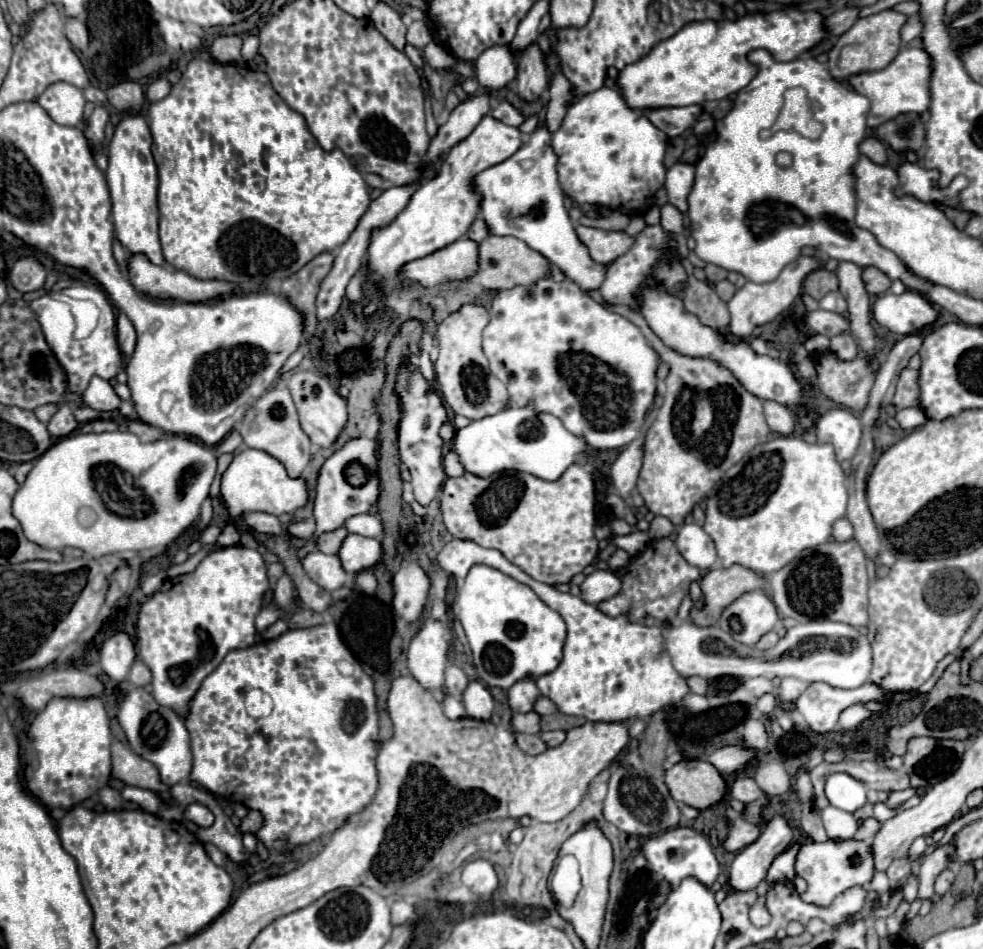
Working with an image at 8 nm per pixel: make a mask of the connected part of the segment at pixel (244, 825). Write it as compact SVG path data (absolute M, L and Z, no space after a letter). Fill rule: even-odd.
M249 810L249 814L241 822L241 832L257 832L263 826L263 816L257 810Z

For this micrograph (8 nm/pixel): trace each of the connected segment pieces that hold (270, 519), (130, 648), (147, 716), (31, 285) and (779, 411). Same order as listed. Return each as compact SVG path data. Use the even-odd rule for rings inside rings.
M249 512L249 514L243 514L243 520L245 520L245 526L251 528L253 532L261 532L267 536L281 534L281 522L277 520L277 516L271 516L265 512Z
M123 630L105 638L105 642L101 646L99 662L111 680L127 678L127 672L129 672L133 660L135 660L135 644Z
M131 688L119 704L117 712L119 724L129 740L129 746L133 752L137 752L141 758L153 762L159 770L161 780L167 786L173 786L177 782L185 782L191 772L191 746L189 746L189 732L185 728L185 722L181 716L177 716L171 708L153 704L153 696L143 688Z
M23 256L19 258L9 274L11 286L19 292L33 292L43 288L47 276L47 268L39 262L37 256Z
M763 400L763 412L769 428L773 432L779 432L781 436L789 436L795 428L795 414L785 408L783 404L777 404L775 400Z

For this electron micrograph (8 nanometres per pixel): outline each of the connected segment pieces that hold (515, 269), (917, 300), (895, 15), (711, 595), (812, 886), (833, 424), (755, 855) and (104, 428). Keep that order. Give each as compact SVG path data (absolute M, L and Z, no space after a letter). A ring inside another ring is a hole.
M487 236L479 242L479 266L473 276L461 280L461 284L479 284L487 290L505 290L515 288L519 284L533 284L539 278L549 276L549 260L543 258L543 272L541 272L541 254L531 250L525 242L513 236Z
M907 290L899 296L885 292L873 304L873 318L889 332L905 336L935 324L937 310L919 292Z
M883 10L877 14L871 14L867 18L859 18L833 46L829 52L829 72L835 80L847 82L851 74L857 72L871 72L881 70L889 66L889 62L899 54L903 40L901 40L901 28L907 24L907 14L897 10Z
M741 566L715 568L701 578L701 590L705 596L705 608L691 612L691 620L701 626L717 624L721 610L729 606L743 592L759 590L765 586L765 578Z
M825 840L825 842L807 842L799 848L799 856L795 860L795 872L803 880L807 880L809 888L801 898L805 902L817 906L829 906L833 898L857 884L869 884L875 876L873 864L873 848L865 840Z
M835 408L825 412L817 424L817 442L829 442L835 446L837 460L851 460L857 452L861 438L861 422L851 410Z
M781 814L767 822L761 836L743 848L729 868L729 886L737 892L753 890L767 876L767 870L775 856L785 852L793 840L793 828Z
M93 420L93 422L85 422L79 426L81 432L115 432L119 430L119 426L113 420Z

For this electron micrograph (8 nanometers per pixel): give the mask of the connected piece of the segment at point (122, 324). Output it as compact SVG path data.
M119 314L119 318L117 318L117 338L119 338L119 348L121 348L123 356L131 358L135 352L137 336L135 336L133 324L129 322L129 318L125 314Z

